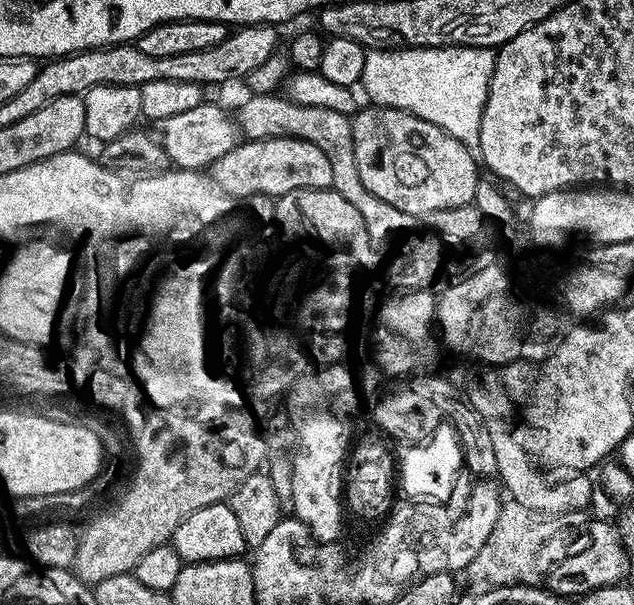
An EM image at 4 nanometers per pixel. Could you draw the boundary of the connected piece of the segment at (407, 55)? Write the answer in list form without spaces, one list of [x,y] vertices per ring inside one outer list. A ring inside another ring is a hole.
[[[445,45],[441,49],[415,49],[412,47],[394,47],[391,49],[369,49],[365,55],[363,63],[363,75],[361,76],[360,88],[365,88],[365,93],[370,97],[372,104],[377,107],[387,109],[402,109],[411,115],[415,115],[419,119],[427,119],[431,123],[435,123],[435,127],[439,127],[443,131],[447,131],[447,135],[451,135],[455,139],[459,139],[459,143],[463,143],[463,147],[467,147],[470,151],[480,150],[479,143],[479,127],[481,126],[481,116],[483,115],[483,107],[485,100],[489,94],[489,84],[491,83],[491,75],[493,74],[493,62],[495,60],[494,50],[477,49],[473,45]]]

